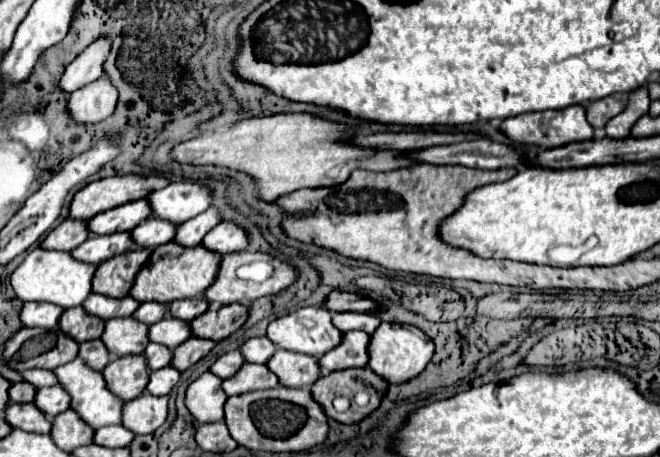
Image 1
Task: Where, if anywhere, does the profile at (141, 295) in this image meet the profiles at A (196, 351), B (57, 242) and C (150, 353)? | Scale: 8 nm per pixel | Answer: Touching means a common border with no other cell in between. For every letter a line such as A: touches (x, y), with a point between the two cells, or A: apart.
A: apart
B: apart
C: apart

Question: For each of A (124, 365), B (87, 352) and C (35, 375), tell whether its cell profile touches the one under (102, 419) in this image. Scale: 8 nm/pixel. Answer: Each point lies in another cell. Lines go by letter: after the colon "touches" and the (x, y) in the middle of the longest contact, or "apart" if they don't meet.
A: touches (110, 389)
B: touches (88, 364)
C: touches (56, 376)

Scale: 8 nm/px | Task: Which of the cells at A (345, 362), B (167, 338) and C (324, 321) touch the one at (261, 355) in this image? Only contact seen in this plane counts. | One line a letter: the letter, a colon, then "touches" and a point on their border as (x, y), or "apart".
A: apart
B: apart
C: touches (271, 341)

